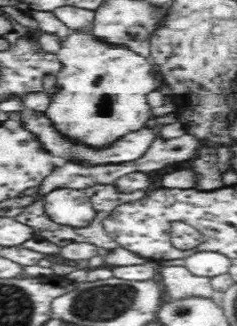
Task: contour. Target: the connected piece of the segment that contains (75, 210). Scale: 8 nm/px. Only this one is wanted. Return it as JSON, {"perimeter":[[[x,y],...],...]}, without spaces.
{"perimeter":[[[54,188],[43,197],[47,215],[57,223],[86,227],[95,218],[94,207],[83,190]]]}

